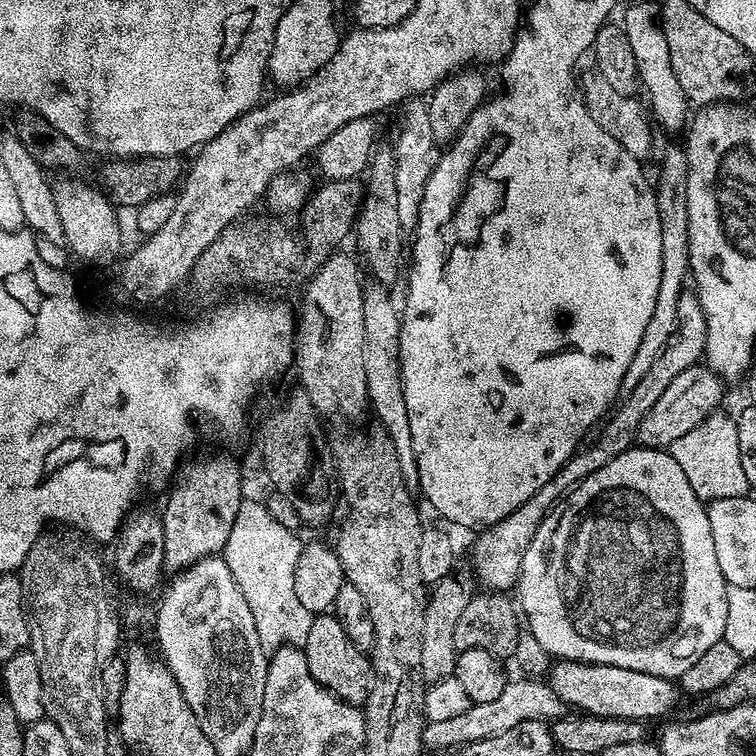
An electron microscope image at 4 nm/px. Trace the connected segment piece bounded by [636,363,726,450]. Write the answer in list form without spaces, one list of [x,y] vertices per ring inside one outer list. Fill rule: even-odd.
[[[703,363],[682,370],[682,374],[678,374],[678,378],[674,378],[674,382],[666,386],[662,398],[658,398],[654,406],[650,406],[650,414],[642,418],[636,435],[639,447],[671,449],[672,444],[678,442],[678,438],[682,438],[682,434],[690,434],[694,426],[698,426],[708,415],[723,405],[720,403],[724,400],[724,388],[725,381],[721,380],[714,369]]]

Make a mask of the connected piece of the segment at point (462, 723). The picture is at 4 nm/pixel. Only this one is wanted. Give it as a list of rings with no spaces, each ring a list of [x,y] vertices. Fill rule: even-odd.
[[[540,678],[509,679],[508,685],[494,698],[494,702],[469,703],[468,709],[462,714],[454,714],[442,722],[427,722],[424,725],[422,744],[428,748],[456,748],[459,744],[471,746],[480,740],[494,738],[498,734],[506,734],[518,722],[526,720],[542,720],[551,722],[565,715],[566,705],[562,698],[553,690],[551,683]]]

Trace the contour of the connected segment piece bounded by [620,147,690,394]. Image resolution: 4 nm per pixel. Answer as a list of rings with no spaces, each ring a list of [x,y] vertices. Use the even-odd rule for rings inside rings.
[[[683,147],[668,148],[664,152],[664,161],[660,164],[660,181],[655,181],[656,205],[658,218],[662,224],[662,278],[658,282],[658,302],[654,302],[654,310],[650,313],[650,322],[646,322],[646,330],[642,330],[642,342],[638,342],[638,350],[634,350],[634,358],[630,358],[630,366],[626,366],[626,374],[620,383],[621,393],[627,394],[638,386],[638,381],[654,366],[654,361],[666,350],[666,342],[670,342],[670,334],[674,334],[678,322],[678,302],[686,290],[689,279],[688,263],[690,262],[690,226],[686,210],[686,178],[688,177],[688,153]]]

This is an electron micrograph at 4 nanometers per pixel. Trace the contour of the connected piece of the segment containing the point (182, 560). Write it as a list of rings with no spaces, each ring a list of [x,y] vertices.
[[[208,452],[205,456],[196,456],[190,460],[179,469],[174,480],[176,489],[169,494],[168,501],[164,504],[164,512],[162,511],[164,567],[168,570],[188,568],[207,556],[223,553],[226,538],[230,538],[230,530],[234,530],[234,518],[238,518],[240,508],[246,499],[244,484],[240,481],[240,464],[234,457],[227,456],[224,452]]]

